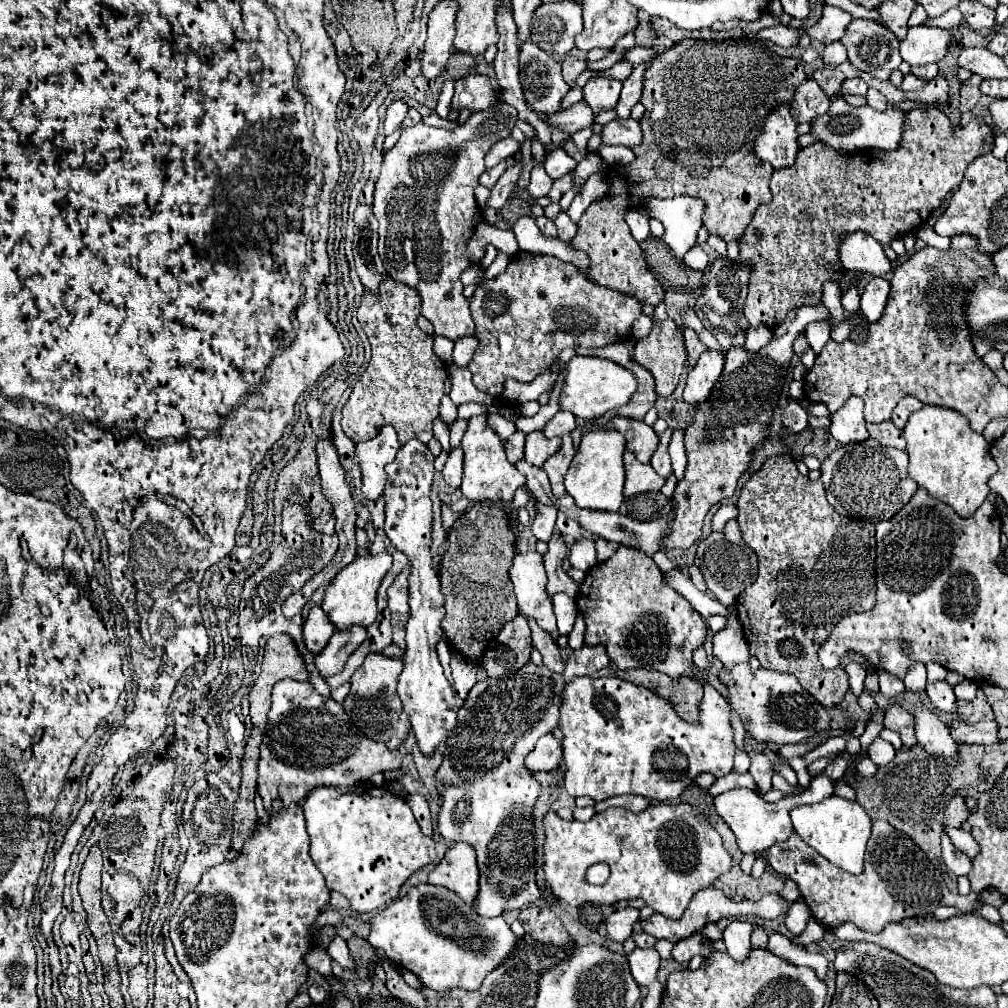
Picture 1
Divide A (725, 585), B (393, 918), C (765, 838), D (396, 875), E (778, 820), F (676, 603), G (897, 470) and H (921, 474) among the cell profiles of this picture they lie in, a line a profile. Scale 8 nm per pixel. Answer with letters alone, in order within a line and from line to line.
A
B
C E
D
F
G
H

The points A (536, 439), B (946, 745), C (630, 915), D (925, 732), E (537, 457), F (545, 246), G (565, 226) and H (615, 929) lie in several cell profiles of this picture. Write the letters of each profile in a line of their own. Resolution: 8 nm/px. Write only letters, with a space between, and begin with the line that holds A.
A E
B D
C H
F
G

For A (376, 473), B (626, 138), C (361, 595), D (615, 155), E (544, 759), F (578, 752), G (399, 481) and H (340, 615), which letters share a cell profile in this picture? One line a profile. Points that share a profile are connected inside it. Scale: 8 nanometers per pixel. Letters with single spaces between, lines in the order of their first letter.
A
B
C H
D
E
F
G

